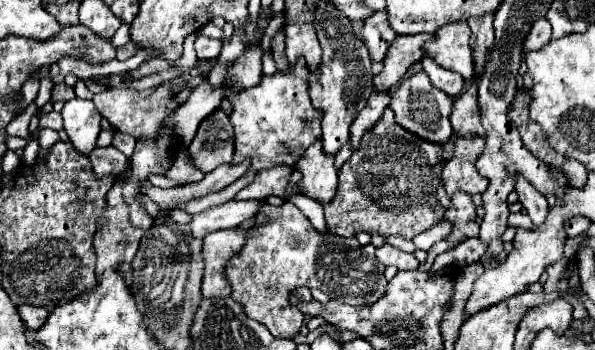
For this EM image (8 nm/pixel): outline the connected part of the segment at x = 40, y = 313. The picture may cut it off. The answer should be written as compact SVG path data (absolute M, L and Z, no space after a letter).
M20 305L18 313L22 317L22 321L30 327L30 329L40 329L44 325L44 321L48 319L48 309L46 307L36 307L36 305Z

